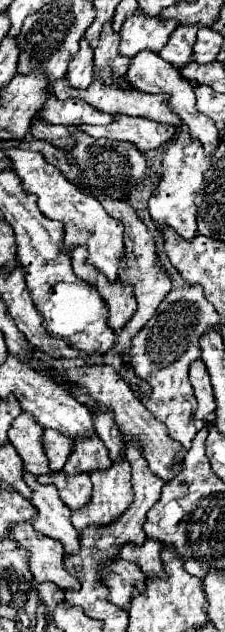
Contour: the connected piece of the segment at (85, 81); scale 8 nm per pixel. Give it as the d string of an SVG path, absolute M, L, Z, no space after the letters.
M81 39L81 49L71 59L69 71L67 71L67 81L69 81L71 87L85 89L93 81L93 75L91 75L91 55L93 55L93 49L89 47L89 43L85 39Z

